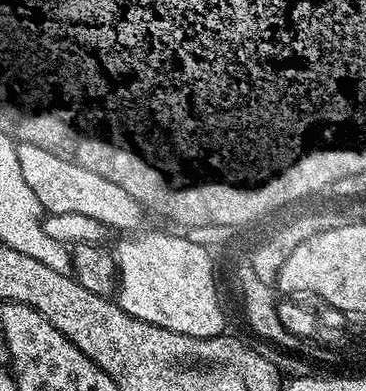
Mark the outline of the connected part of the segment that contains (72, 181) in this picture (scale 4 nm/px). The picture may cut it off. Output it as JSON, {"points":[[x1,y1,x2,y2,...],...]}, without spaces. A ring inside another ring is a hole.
{"points":[[29,144,19,146,17,151,19,166,23,170,23,178,27,178,27,186,39,198,42,209,46,213,85,214,95,218,106,229,121,228,125,220,143,212,143,206,123,186,115,186,115,182,107,182,107,178,99,178,95,170,87,170,78,164,72,164,61,156,51,154,51,150,43,150,43,146]]}

